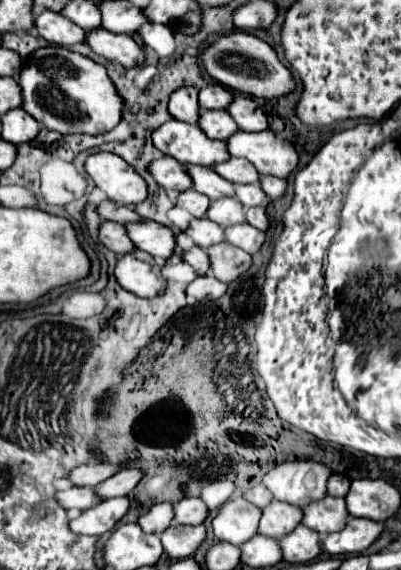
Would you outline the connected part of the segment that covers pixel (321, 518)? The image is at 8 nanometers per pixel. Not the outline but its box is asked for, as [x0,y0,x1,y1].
[302,496,348,534]

